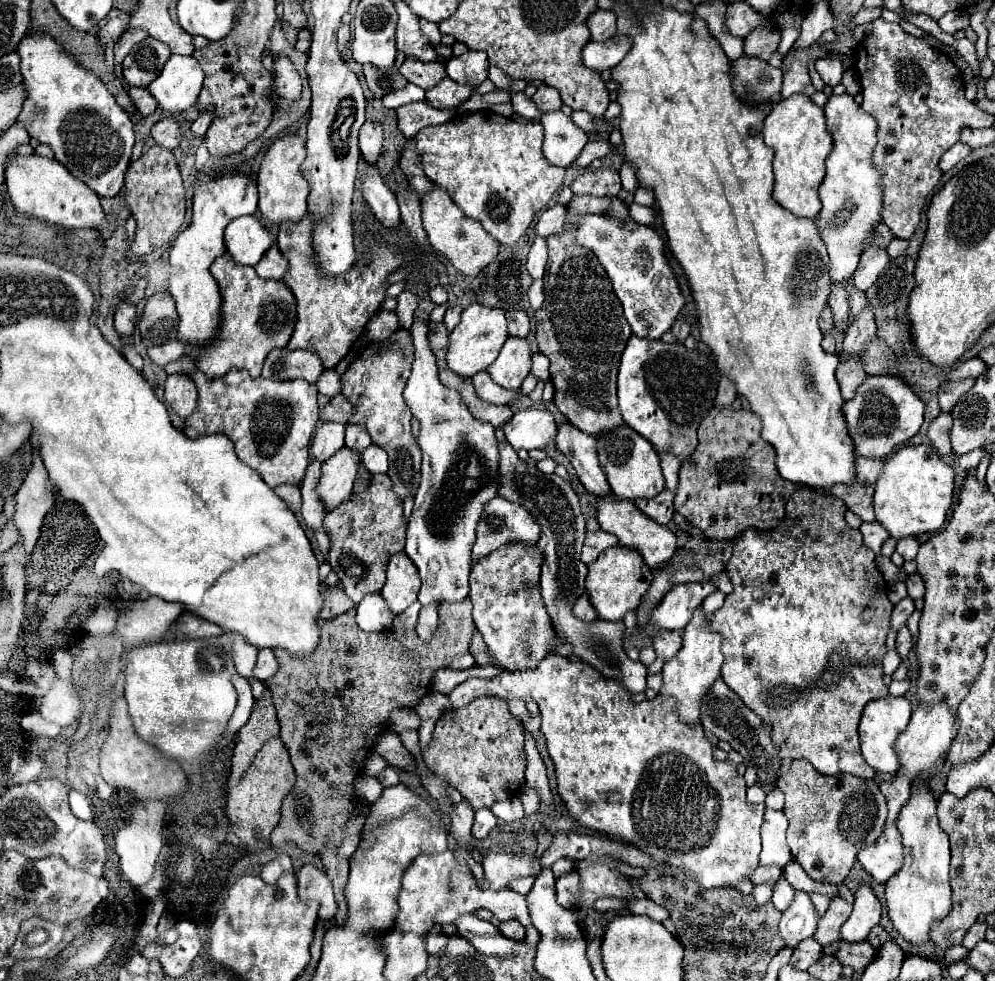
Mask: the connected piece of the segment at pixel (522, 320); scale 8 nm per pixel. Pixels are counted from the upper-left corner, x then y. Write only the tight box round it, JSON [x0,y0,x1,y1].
[506,311,530,337]

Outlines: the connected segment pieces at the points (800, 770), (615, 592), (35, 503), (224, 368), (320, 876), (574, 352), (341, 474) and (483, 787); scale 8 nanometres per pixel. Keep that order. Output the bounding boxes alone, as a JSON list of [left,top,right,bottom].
[[776,759,886,883],[586,545,654,621],[12,453,54,555],[186,253,296,379],[298,865,336,919],[536,231,632,435],[318,447,360,511],[424,697,526,809]]

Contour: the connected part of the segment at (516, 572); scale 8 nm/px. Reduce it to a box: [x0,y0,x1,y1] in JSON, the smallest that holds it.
[470,547,554,669]

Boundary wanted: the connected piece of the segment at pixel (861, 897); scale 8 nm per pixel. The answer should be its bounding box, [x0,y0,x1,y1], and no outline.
[840,885,882,943]

